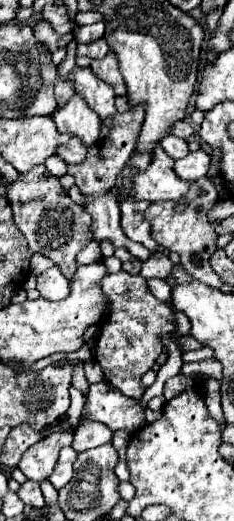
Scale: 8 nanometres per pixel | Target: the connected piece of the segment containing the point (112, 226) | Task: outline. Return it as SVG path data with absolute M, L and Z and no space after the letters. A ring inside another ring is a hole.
M108 192L106 196L100 196L100 198L86 196L86 200L88 200L86 210L94 218L94 238L92 238L94 242L102 244L108 240L114 248L126 248L140 262L144 262L152 256L150 250L146 250L142 244L128 240L126 234L122 232L120 210L118 210L118 202L114 200L114 192Z

